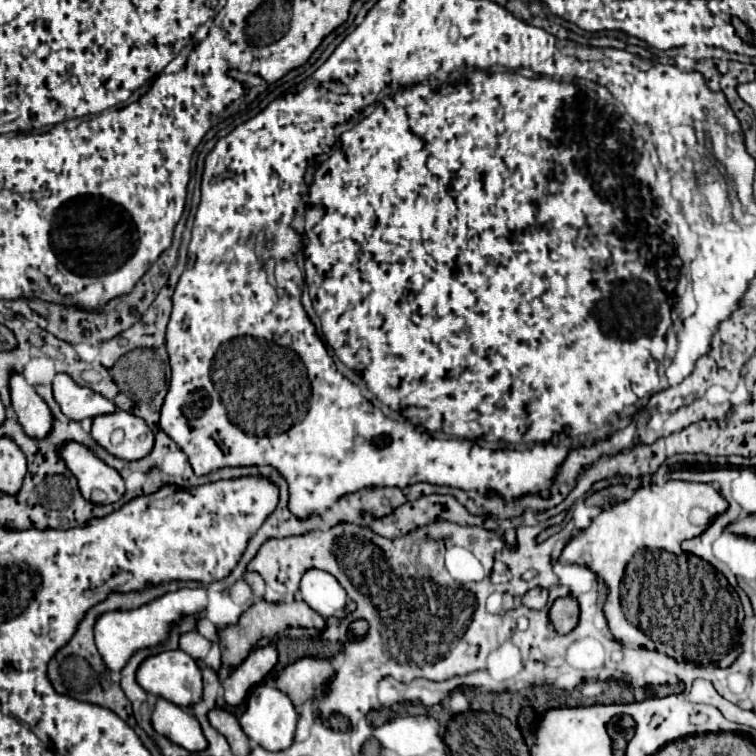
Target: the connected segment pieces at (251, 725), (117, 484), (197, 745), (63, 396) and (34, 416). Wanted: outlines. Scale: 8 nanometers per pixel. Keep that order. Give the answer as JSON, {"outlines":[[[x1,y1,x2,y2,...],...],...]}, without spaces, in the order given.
{"outlines":[[[259,683,251,689,251,693,245,701,245,711,239,717,239,723,251,741,265,747,267,751,281,751,293,743,297,711,295,711,291,699,287,699,287,695,283,695,283,691,279,691,271,683]],[[67,441,59,447,59,457,67,469,77,477,83,497,91,503,115,503,123,493,125,485,121,475,105,465,91,449,77,441]],[[157,697,157,701,153,703,151,725,157,733,165,735,167,739,185,747,191,753,203,751,207,747,197,719,189,711,165,701,163,697]],[[57,373,55,375,53,395,55,395,55,401,59,403,61,411,69,419,75,419,75,421,115,411,115,405,109,399,91,391,89,387,83,387,83,385,75,383,71,379,71,375,67,375,67,373]],[[11,371,9,375,11,403,23,431,29,437,45,437,51,429,51,411,47,403,37,395,37,391,25,381,23,373]]]}

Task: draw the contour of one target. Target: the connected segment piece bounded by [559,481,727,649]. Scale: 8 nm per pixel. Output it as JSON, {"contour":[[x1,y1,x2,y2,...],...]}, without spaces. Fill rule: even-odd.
{"contour":[[667,481,665,485,647,485,639,487,629,499,615,503,611,509,603,509,587,529,581,529,577,535,569,539,565,549,561,551,559,563,577,563,589,567,593,573,601,577,607,585,609,593,603,603,603,613,607,625,623,645,653,649,655,644,647,635,643,635,637,627,625,621,621,605,619,605,619,583,625,571,627,561,633,553,648,547,659,547,671,551,675,555,683,555,681,541,697,537,705,527,713,521,715,515,727,509,727,501,721,497,713,485,693,483,693,481]]}

